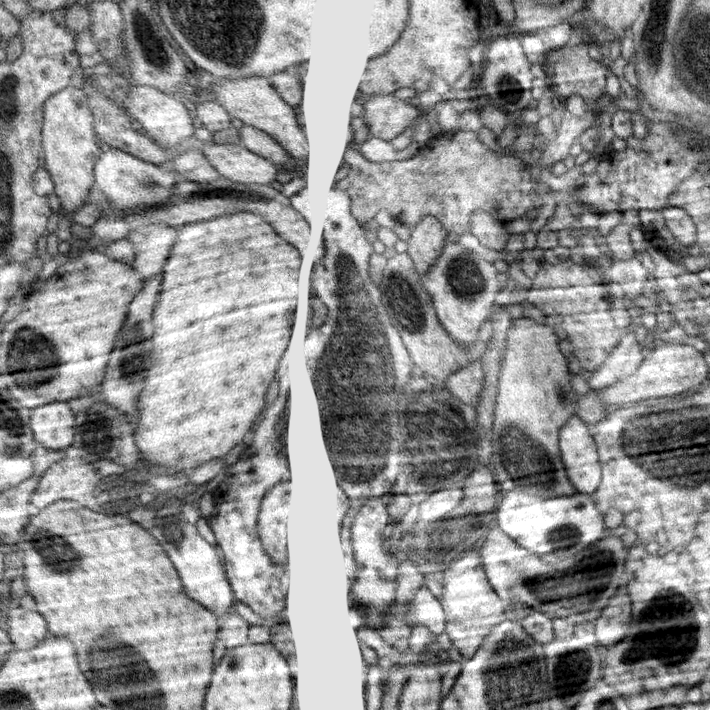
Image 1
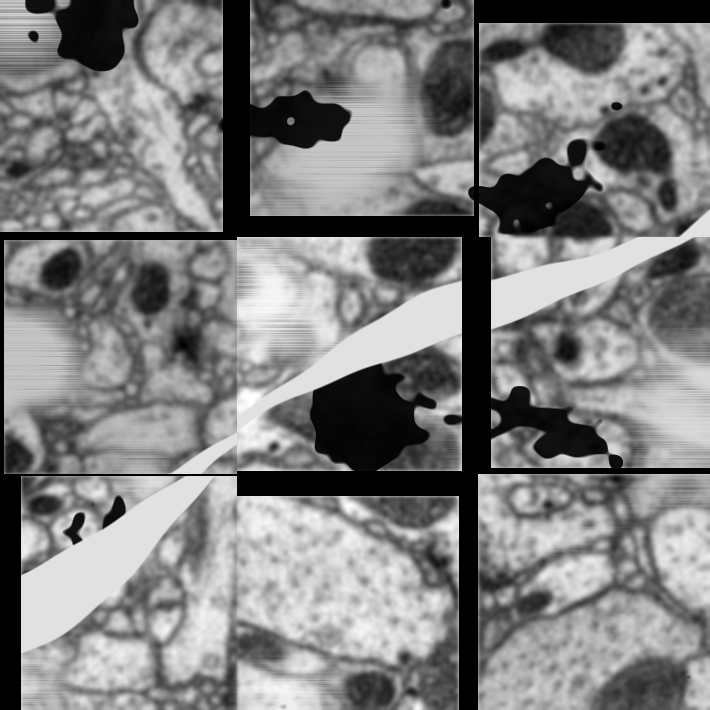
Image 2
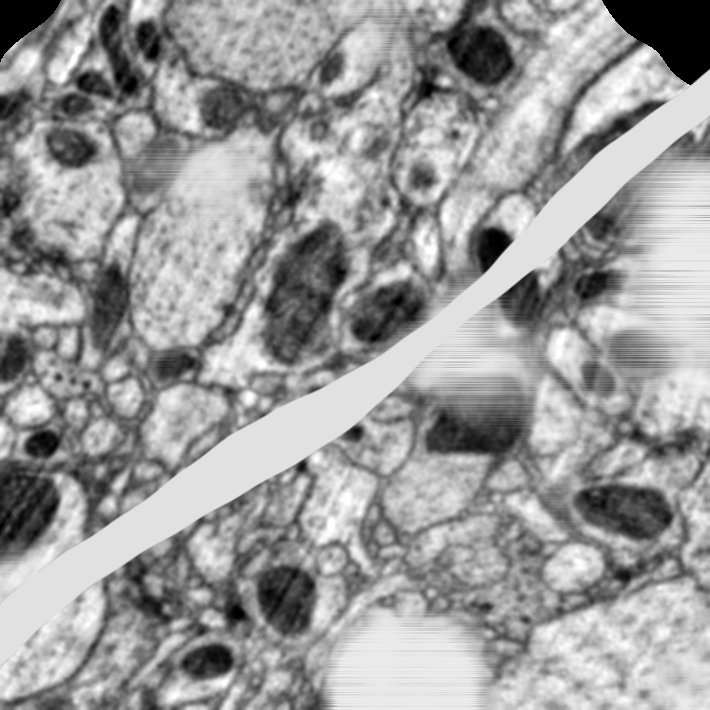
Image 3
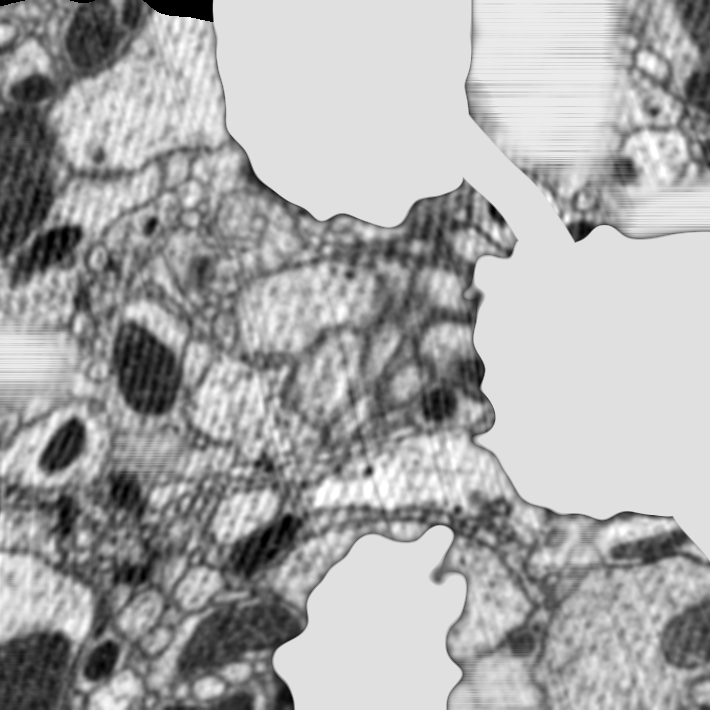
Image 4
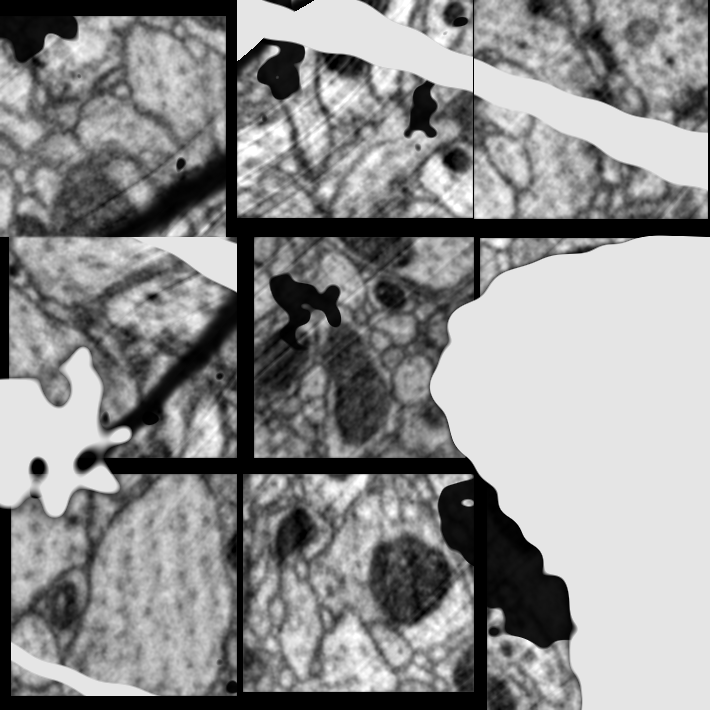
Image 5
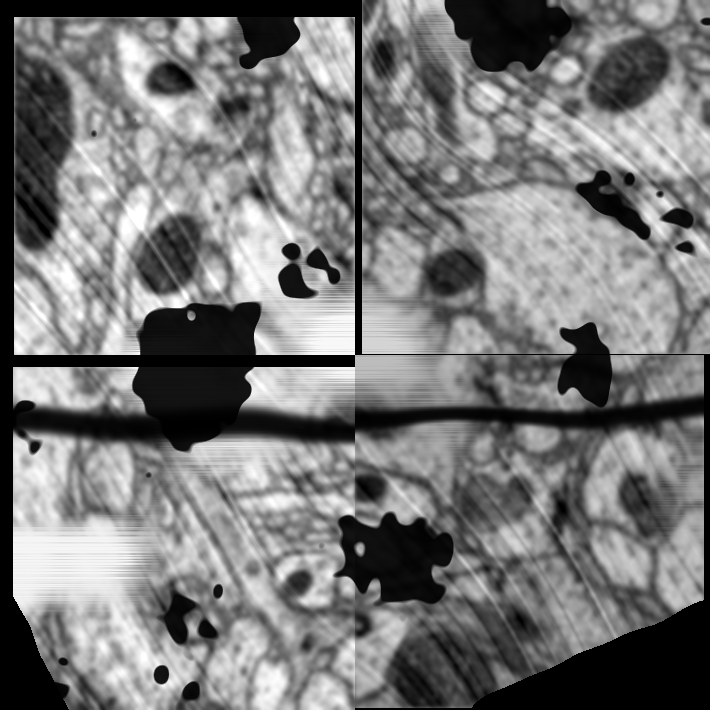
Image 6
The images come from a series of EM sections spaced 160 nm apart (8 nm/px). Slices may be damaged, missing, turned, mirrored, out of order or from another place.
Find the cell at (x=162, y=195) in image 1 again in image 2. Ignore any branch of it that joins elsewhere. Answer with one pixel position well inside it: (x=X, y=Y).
(x=163, y=622)

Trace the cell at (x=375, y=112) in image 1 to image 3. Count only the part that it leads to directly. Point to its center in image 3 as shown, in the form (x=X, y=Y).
(x=212, y=544)

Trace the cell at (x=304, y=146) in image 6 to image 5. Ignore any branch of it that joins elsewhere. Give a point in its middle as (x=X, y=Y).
(x=299, y=637)

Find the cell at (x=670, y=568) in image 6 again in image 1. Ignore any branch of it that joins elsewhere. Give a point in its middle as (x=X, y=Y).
(x=251, y=694)

